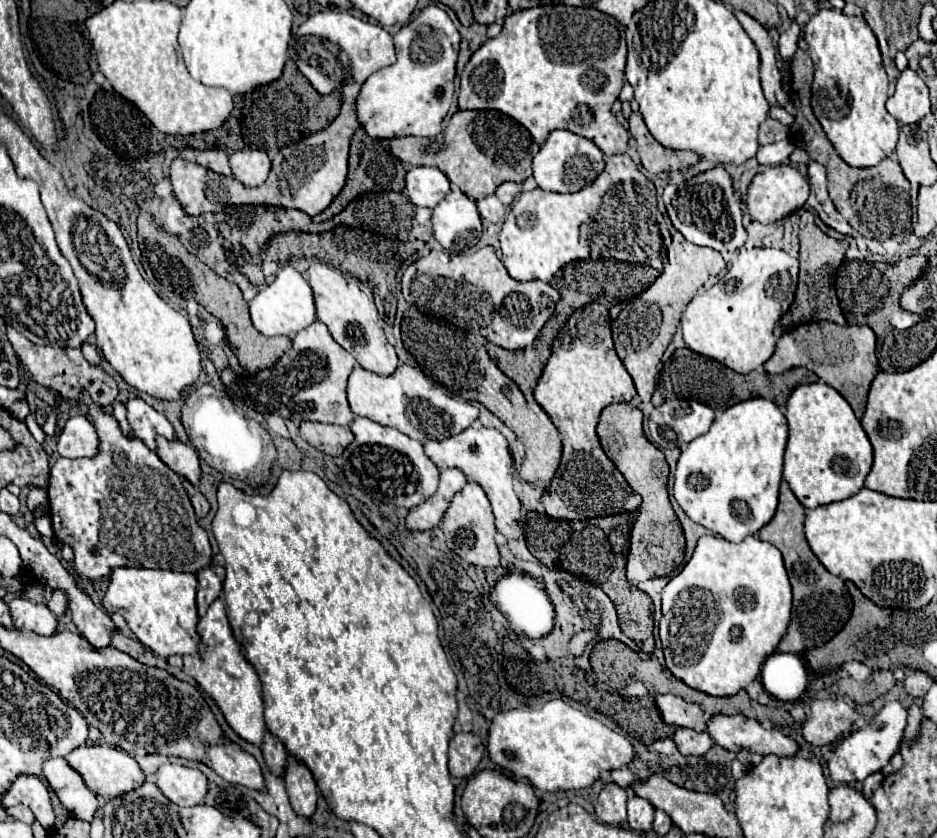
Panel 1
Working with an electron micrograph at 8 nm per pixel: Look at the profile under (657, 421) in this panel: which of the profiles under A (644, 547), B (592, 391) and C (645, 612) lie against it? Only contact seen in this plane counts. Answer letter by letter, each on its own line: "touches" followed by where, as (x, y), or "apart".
A: touches (654, 444)
B: apart
C: apart

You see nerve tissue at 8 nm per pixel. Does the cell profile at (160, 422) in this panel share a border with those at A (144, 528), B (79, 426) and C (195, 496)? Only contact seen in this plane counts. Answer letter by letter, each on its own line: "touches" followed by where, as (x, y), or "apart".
A: touches (145, 444)
B: apart
C: apart

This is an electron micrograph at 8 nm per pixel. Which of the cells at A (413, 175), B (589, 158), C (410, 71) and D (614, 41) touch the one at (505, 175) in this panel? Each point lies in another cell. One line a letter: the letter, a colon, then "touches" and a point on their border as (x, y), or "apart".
A: touches (437, 168)
B: touches (533, 159)
C: touches (416, 135)
D: touches (507, 116)

